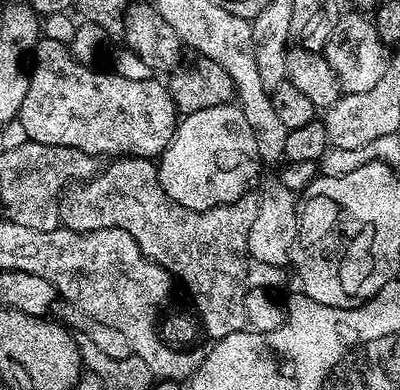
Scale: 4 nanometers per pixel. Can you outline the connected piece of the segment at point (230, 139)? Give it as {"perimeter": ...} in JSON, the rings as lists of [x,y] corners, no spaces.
{"perimeter":[[[229,104],[202,108],[190,115],[190,122],[193,122],[196,127],[188,134],[188,146],[184,146],[184,130],[177,128],[170,144],[158,155],[156,174],[160,178],[160,187],[164,189],[166,196],[170,196],[170,200],[182,204],[182,208],[187,210],[209,210],[215,206],[237,202],[239,198],[249,193],[250,184],[253,181],[254,184],[261,177],[262,163],[249,120],[246,116],[242,116],[239,105]]]}

